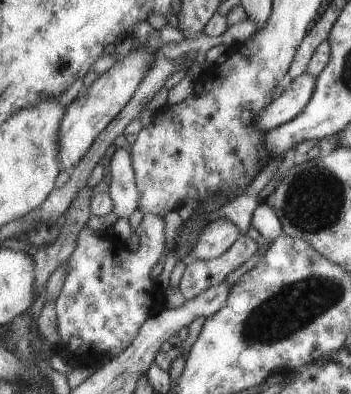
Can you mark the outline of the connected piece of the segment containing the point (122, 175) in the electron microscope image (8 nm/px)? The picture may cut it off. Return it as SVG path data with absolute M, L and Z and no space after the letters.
M130 148L118 149L112 159L108 191L113 197L113 213L119 217L129 217L140 205L137 179L133 165L133 152Z

